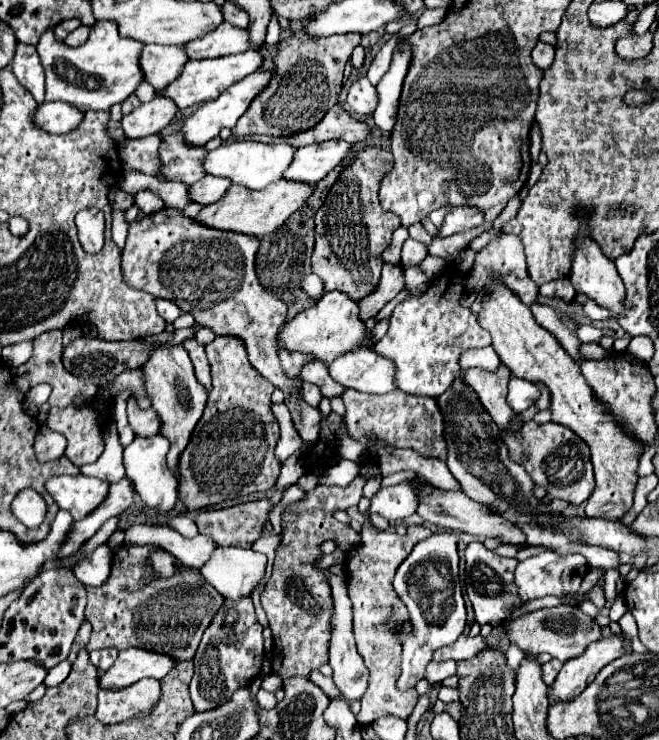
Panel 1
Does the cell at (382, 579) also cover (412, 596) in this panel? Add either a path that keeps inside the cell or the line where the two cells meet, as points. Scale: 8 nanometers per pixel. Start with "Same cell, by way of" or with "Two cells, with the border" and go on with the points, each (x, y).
Two cells, with the border (408, 623), (409, 613), (407, 607), (403, 604), (401, 598), (397, 596), (393, 582), (397, 568), (403, 563), (404, 557), (411, 553), (411, 550)

